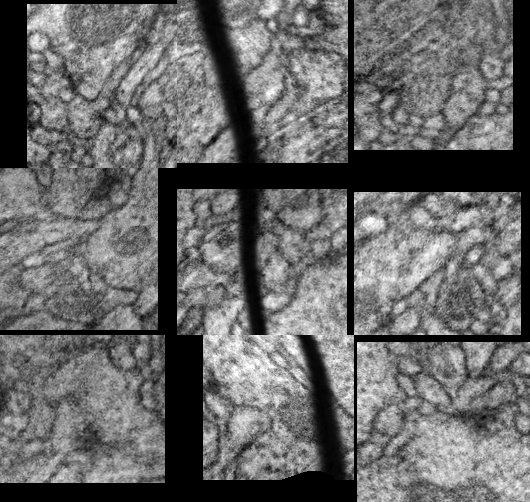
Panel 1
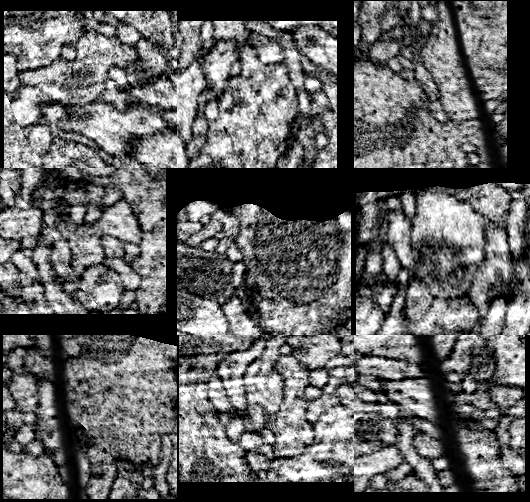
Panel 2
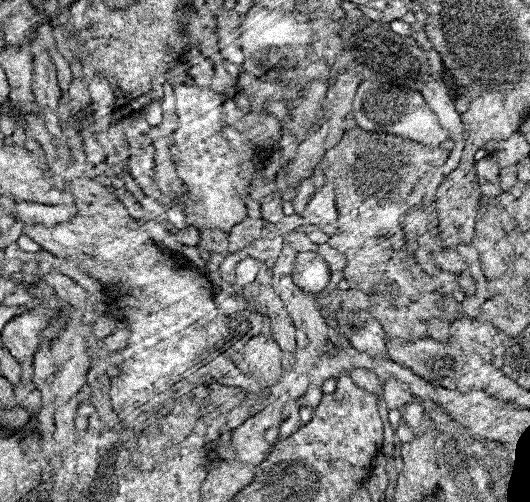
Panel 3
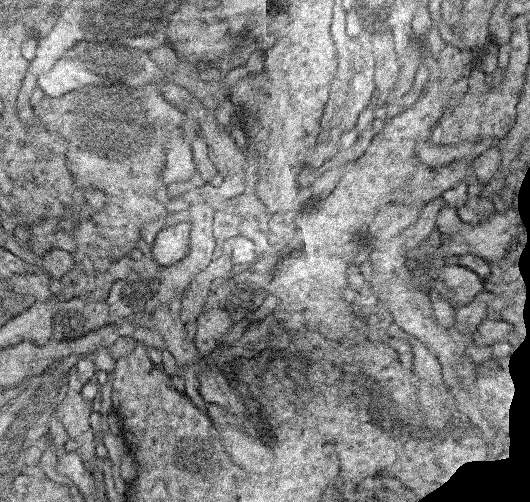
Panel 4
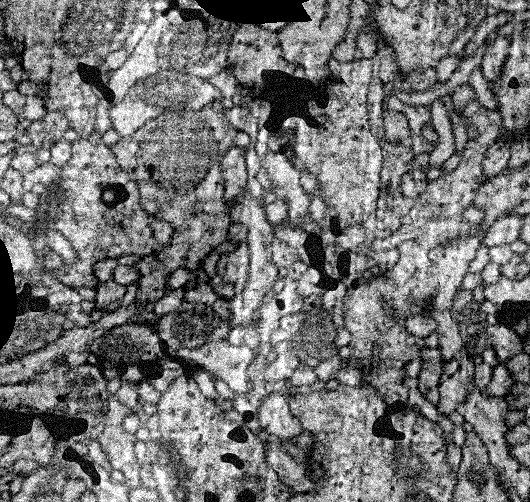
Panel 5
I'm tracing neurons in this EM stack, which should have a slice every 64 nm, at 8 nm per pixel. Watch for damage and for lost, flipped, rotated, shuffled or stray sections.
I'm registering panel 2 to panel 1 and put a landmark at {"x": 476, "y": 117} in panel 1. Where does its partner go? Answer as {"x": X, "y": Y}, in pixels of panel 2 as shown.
{"x": 41, "y": 456}

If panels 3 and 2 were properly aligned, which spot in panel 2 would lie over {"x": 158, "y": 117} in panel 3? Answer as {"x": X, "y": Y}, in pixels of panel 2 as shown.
{"x": 154, "y": 467}

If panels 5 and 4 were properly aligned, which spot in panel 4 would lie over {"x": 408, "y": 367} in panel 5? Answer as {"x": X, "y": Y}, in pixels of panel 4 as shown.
{"x": 340, "y": 292}

